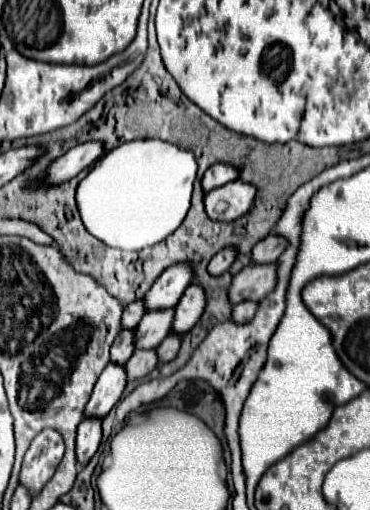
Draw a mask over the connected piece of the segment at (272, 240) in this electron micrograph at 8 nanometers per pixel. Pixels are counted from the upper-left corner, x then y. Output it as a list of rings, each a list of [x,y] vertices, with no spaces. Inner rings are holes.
[[[267,235],[263,241],[259,241],[253,249],[253,263],[273,263],[279,259],[279,255],[287,249],[287,239],[283,239],[281,235]]]

